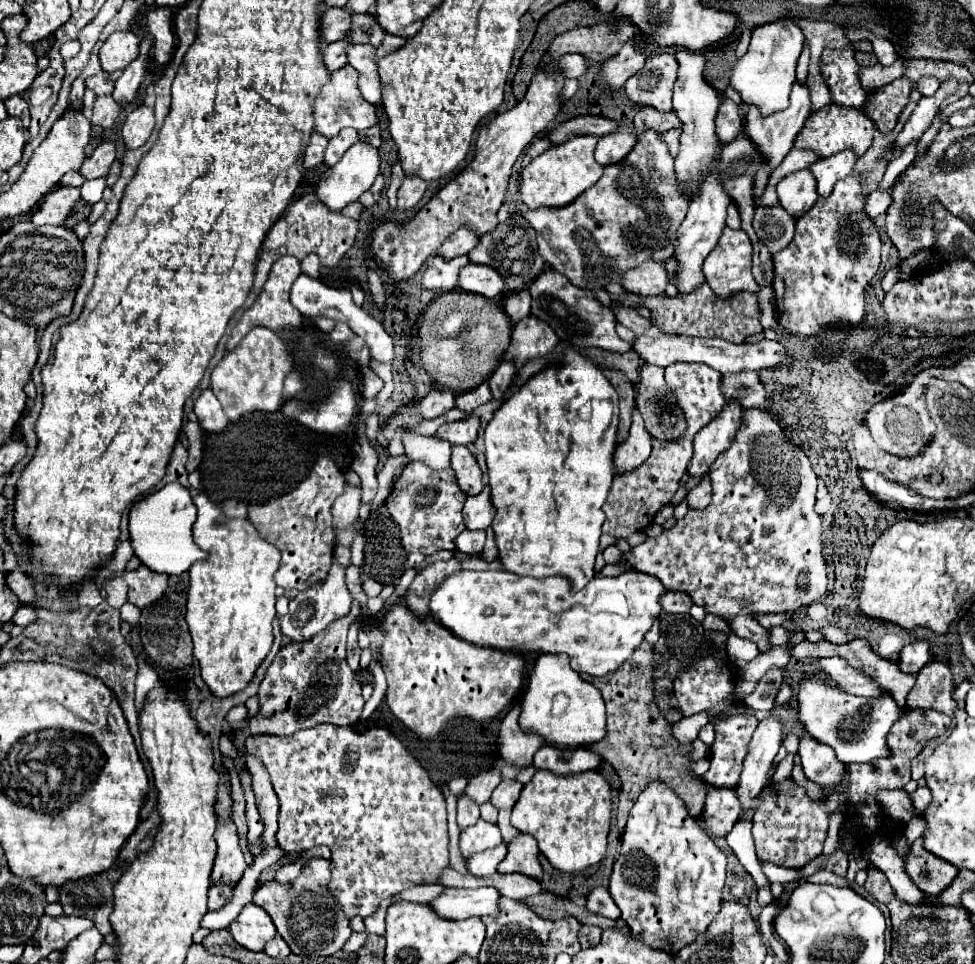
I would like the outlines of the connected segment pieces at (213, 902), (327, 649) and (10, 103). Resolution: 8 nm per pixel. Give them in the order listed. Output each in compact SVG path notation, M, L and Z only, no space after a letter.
M211 884L208 891L208 910L218 910L232 899L235 887L230 884Z
M352 602L350 614L332 622L324 632L316 634L308 642L292 642L282 646L276 654L272 666L266 672L266 678L260 684L258 698L260 710L250 720L246 732L236 732L236 748L242 756L244 740L252 734L294 734L296 730L312 728L316 724L336 724L352 726L358 722L362 712L362 686L356 680L354 672L346 664L346 634L350 624L360 616L360 604Z
M12 96L12 98L8 98L4 104L6 104L6 108L8 108L8 116L20 118L22 124L24 124L24 128L28 128L28 124L30 124L30 114L28 114L28 104L24 102L24 98L22 98L22 96Z

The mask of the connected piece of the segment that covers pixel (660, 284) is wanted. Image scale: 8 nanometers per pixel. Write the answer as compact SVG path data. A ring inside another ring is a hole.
M652 260L636 266L634 270L626 270L622 278L622 288L638 296L658 296L666 290L666 284L668 278L664 264Z

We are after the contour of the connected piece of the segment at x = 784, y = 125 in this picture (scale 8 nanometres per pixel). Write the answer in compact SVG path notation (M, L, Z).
M794 84L792 88L792 94L790 94L790 106L782 112L776 112L776 114L770 114L766 118L760 116L760 112L756 110L756 106L750 106L748 108L748 114L746 114L746 124L744 124L744 134L748 136L748 140L758 148L758 152L762 154L764 158L764 164L762 168L756 172L754 176L754 198L762 198L764 190L768 188L768 180L772 176L772 172L782 164L782 160L788 156L788 152L792 150L794 146L794 138L798 136L798 132L802 130L806 118L810 114L810 92L808 92L808 86L806 84Z

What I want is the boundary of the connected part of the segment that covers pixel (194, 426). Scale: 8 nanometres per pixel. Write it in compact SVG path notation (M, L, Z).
M186 422L184 424L184 432L188 436L188 462L186 462L186 470L192 472L198 468L200 460L202 460L202 428L198 422Z

